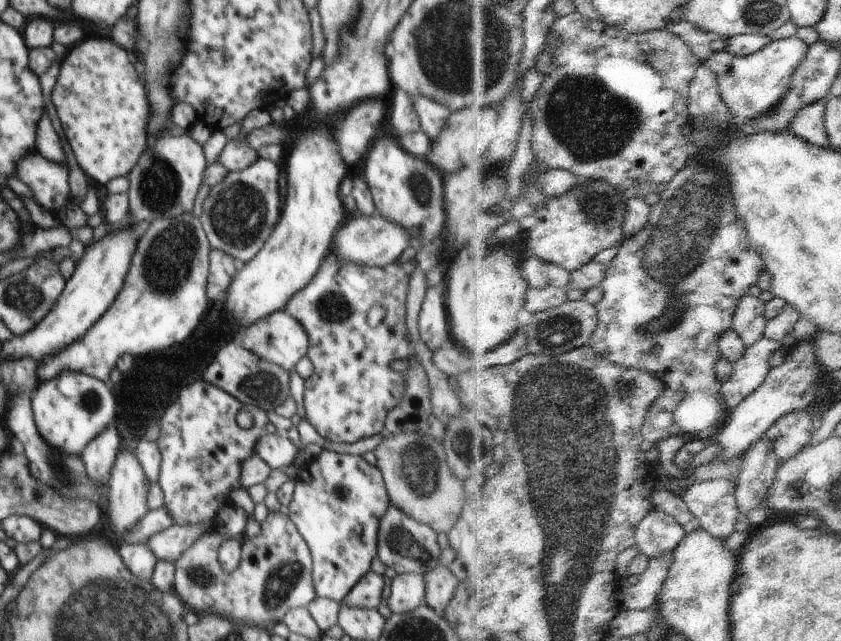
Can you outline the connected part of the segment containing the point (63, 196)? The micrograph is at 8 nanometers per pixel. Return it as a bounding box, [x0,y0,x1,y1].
[16,151,70,213]

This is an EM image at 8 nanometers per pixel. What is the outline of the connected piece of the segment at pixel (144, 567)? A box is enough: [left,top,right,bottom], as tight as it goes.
[117,543,158,580]

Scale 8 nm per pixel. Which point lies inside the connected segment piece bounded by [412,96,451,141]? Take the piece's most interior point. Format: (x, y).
(433, 116)

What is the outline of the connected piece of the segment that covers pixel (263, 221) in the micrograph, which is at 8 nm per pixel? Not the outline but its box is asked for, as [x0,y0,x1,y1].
[200,157,282,265]

